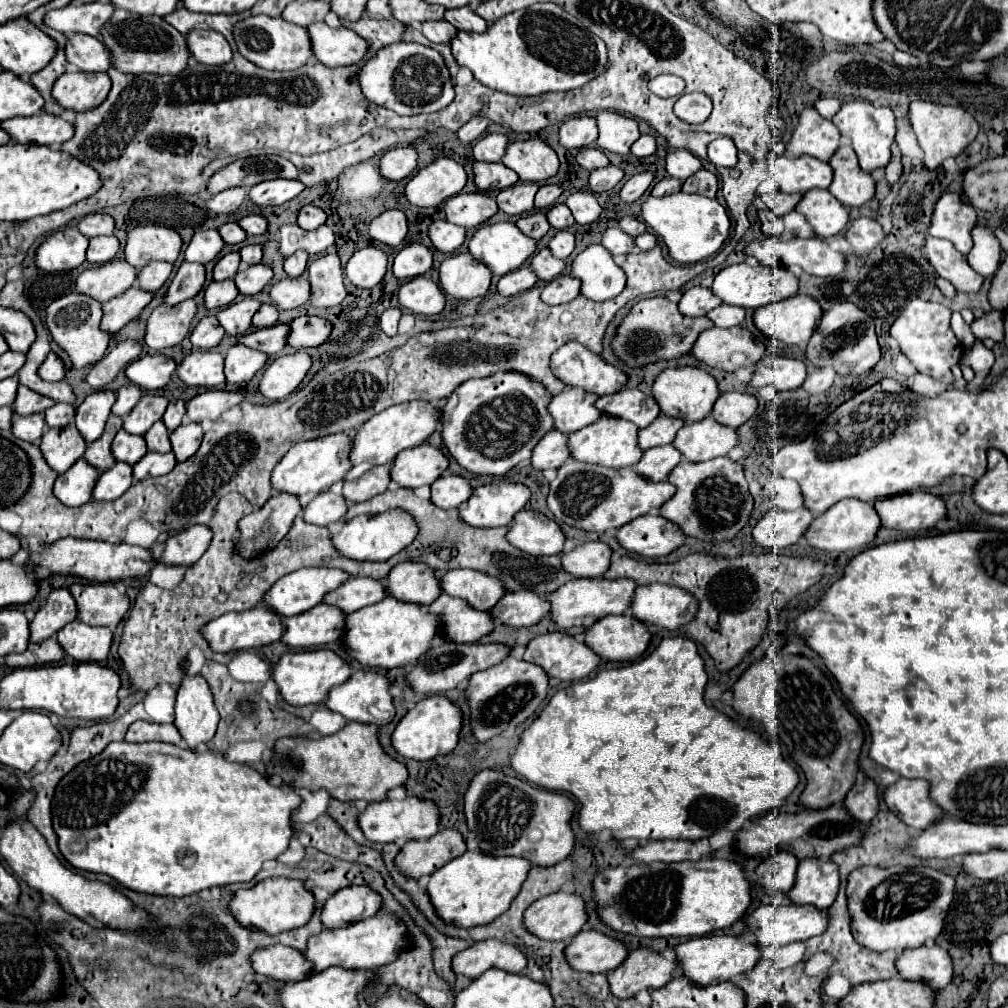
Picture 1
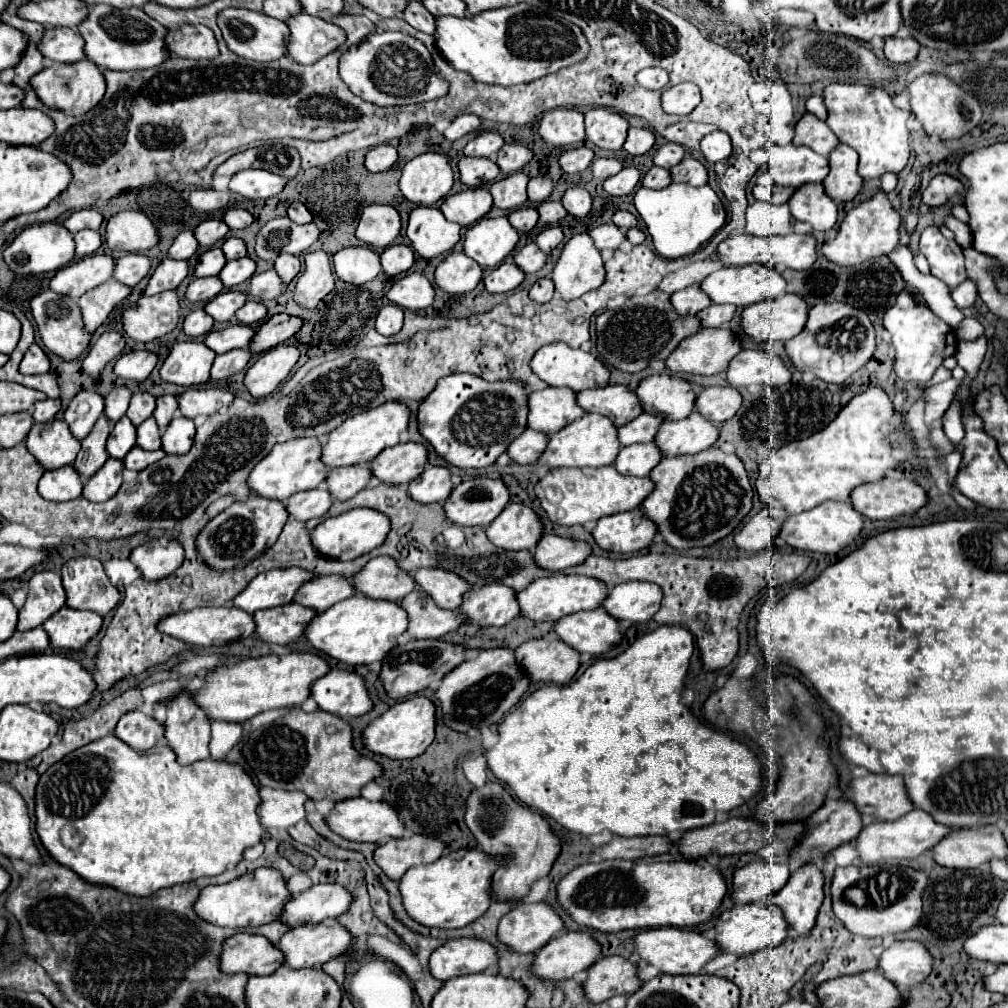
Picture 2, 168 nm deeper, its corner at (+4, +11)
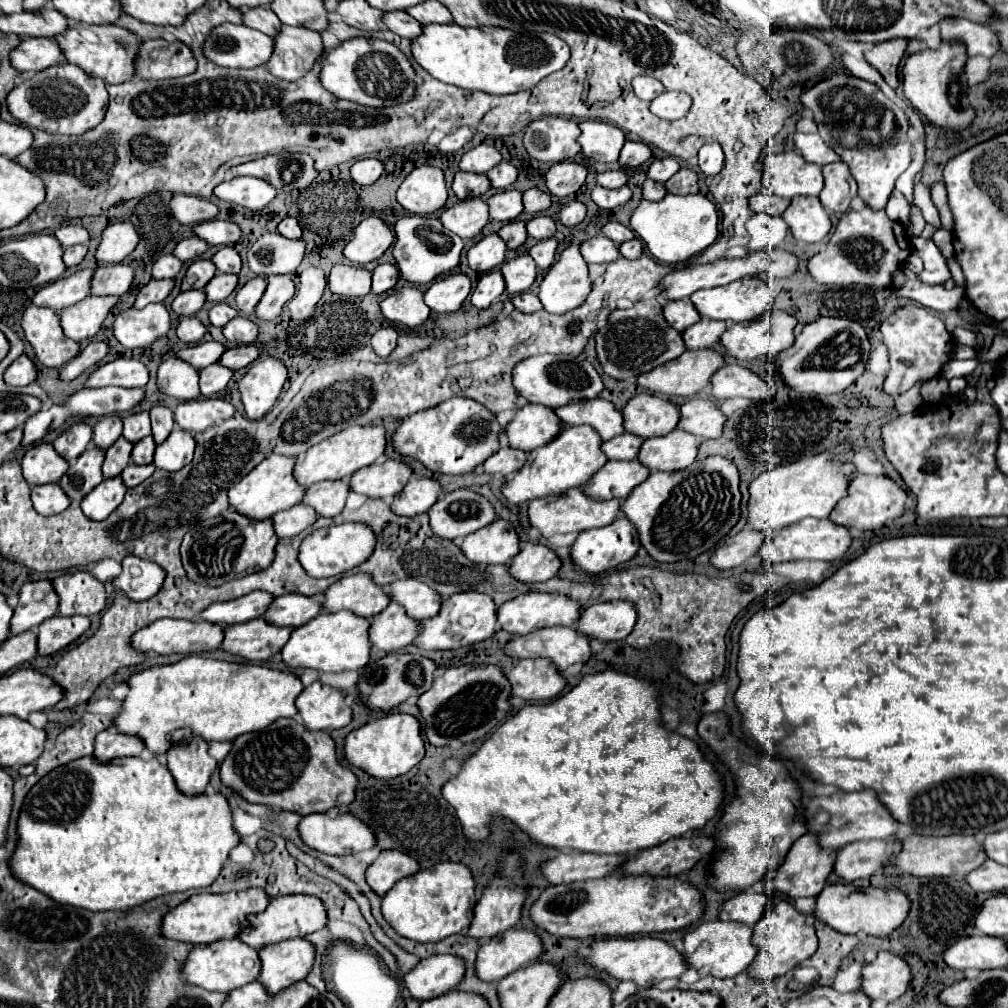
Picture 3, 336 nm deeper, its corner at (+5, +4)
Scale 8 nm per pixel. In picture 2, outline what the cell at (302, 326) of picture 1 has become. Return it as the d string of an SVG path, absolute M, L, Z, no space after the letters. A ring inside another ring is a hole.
M273 315L269 321L265 321L263 325L259 325L259 329L255 331L253 343L249 343L249 351L251 353L263 353L283 341L287 341L291 335L295 335L301 327L301 319L291 317L291 315Z

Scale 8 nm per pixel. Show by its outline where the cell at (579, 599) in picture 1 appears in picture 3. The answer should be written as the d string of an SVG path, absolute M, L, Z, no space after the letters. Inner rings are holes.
M526 592L522 596L516 596L514 600L502 604L498 608L498 624L502 630L522 636L546 626L572 626L576 624L576 620L580 618L580 604L576 600L572 600L566 594L548 594L548 592Z

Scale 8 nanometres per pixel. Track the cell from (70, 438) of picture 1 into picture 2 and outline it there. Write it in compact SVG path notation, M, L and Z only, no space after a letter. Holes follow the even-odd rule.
M65 421L33 425L25 443L29 453L47 471L71 465L81 447L79 441L69 433Z

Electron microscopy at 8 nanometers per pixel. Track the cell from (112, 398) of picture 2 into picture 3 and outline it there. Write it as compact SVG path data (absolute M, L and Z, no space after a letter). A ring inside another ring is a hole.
M110 414L110 416L102 416L96 426L94 426L94 444L98 448L110 448L118 436L122 434L122 418L118 414Z

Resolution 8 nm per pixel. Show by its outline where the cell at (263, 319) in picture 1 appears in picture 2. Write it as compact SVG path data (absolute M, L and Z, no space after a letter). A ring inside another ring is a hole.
M247 301L237 313L235 319L241 325L259 325L267 317L267 309L259 301Z

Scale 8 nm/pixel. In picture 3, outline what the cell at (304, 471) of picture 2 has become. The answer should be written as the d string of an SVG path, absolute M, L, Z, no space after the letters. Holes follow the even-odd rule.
M284 454L266 456L248 476L244 476L238 484L230 488L228 492L230 506L248 518L264 520L272 518L280 510L288 510L300 504L306 488L300 488L298 480L294 478L294 466L296 466L296 456L284 456Z

